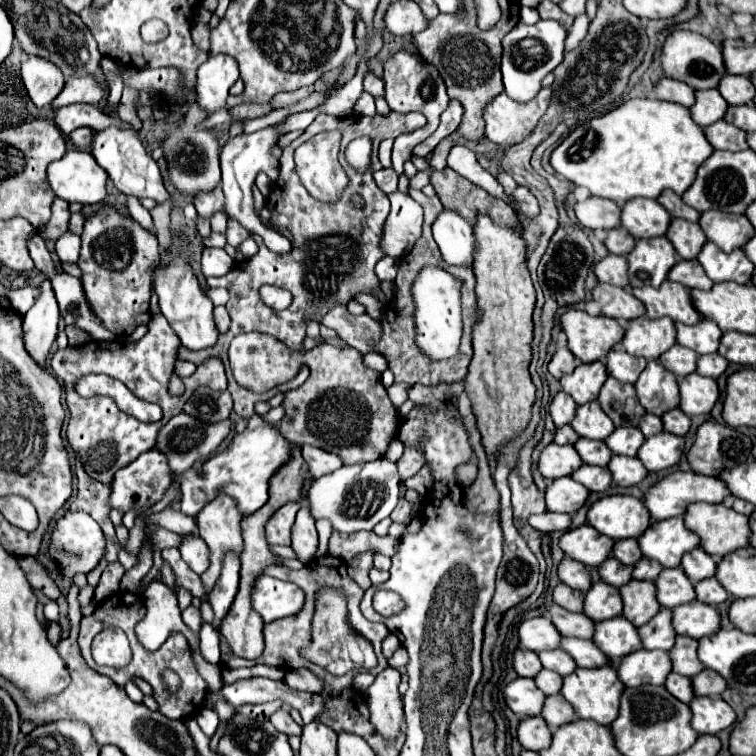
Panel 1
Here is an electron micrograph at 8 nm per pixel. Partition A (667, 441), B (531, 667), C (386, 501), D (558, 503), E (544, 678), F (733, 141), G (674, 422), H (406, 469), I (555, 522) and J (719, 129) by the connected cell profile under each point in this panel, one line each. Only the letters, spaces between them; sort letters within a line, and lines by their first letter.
A
B
C
D
E
F J
G
H
I

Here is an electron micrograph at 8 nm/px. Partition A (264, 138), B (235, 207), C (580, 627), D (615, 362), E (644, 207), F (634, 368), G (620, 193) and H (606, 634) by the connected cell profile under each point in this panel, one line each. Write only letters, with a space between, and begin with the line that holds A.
A B
C
D F
E
G
H

